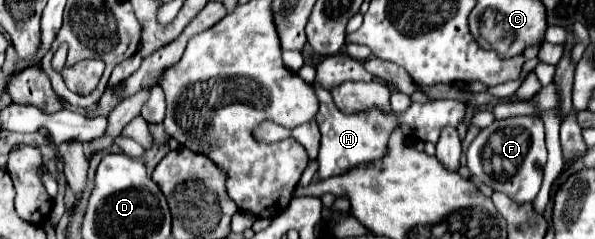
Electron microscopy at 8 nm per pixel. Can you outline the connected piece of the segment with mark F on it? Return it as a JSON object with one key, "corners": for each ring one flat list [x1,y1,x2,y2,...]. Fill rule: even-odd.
{"corners":[[509,117,485,127,467,149,467,167,475,183,485,183,493,191,505,193,515,203,533,203,541,189,547,147,543,141,543,121,539,117]]}

